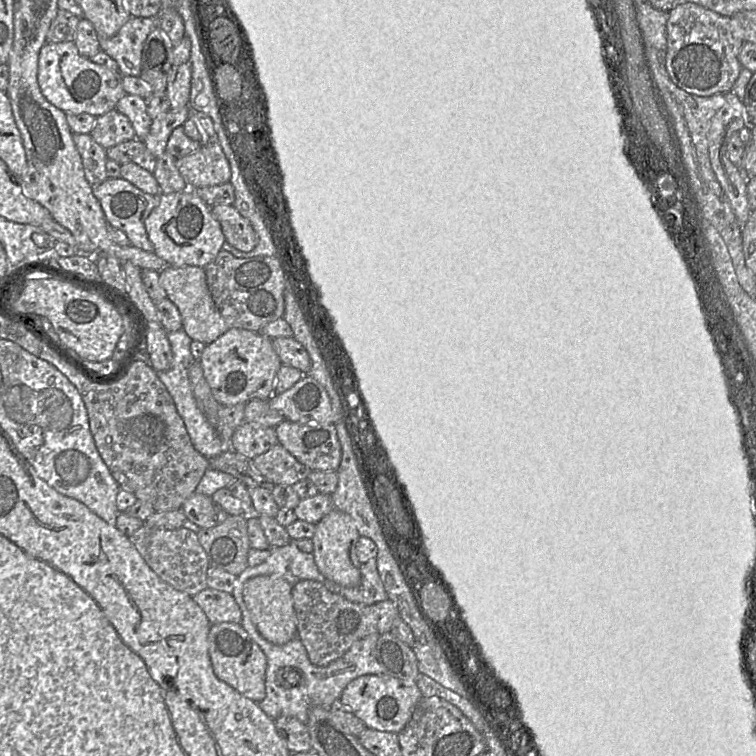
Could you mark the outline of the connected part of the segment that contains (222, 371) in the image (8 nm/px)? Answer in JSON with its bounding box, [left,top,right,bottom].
[199,328,282,406]

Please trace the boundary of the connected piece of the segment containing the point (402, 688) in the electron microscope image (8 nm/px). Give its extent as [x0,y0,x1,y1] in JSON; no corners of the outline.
[339,675,422,733]

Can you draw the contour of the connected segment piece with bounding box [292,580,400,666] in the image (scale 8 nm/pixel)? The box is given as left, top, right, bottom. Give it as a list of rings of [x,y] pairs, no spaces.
[[[301,580],[292,586],[293,606],[297,618],[297,637],[304,645],[309,660],[316,666],[327,666],[343,656],[356,641],[372,633],[382,635],[390,632],[393,623],[400,619],[396,605],[384,600],[372,605],[351,602],[328,590],[324,584],[314,580]]]

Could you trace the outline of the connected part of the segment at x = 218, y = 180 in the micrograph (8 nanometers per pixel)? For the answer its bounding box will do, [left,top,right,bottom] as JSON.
[176,140,231,189]

